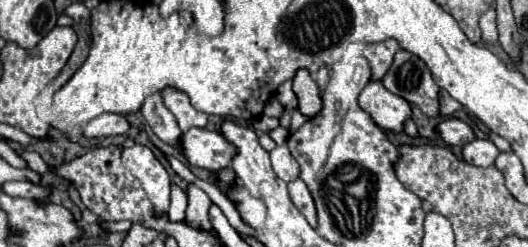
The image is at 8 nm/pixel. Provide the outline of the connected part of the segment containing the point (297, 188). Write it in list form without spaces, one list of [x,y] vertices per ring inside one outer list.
[[[296,178],[294,182],[288,184],[288,190],[290,190],[290,198],[292,198],[294,206],[306,216],[308,224],[310,224],[312,228],[316,228],[316,226],[318,226],[318,222],[316,222],[316,208],[314,208],[314,200],[312,200],[312,196],[310,196],[308,186],[306,186],[300,178]]]

